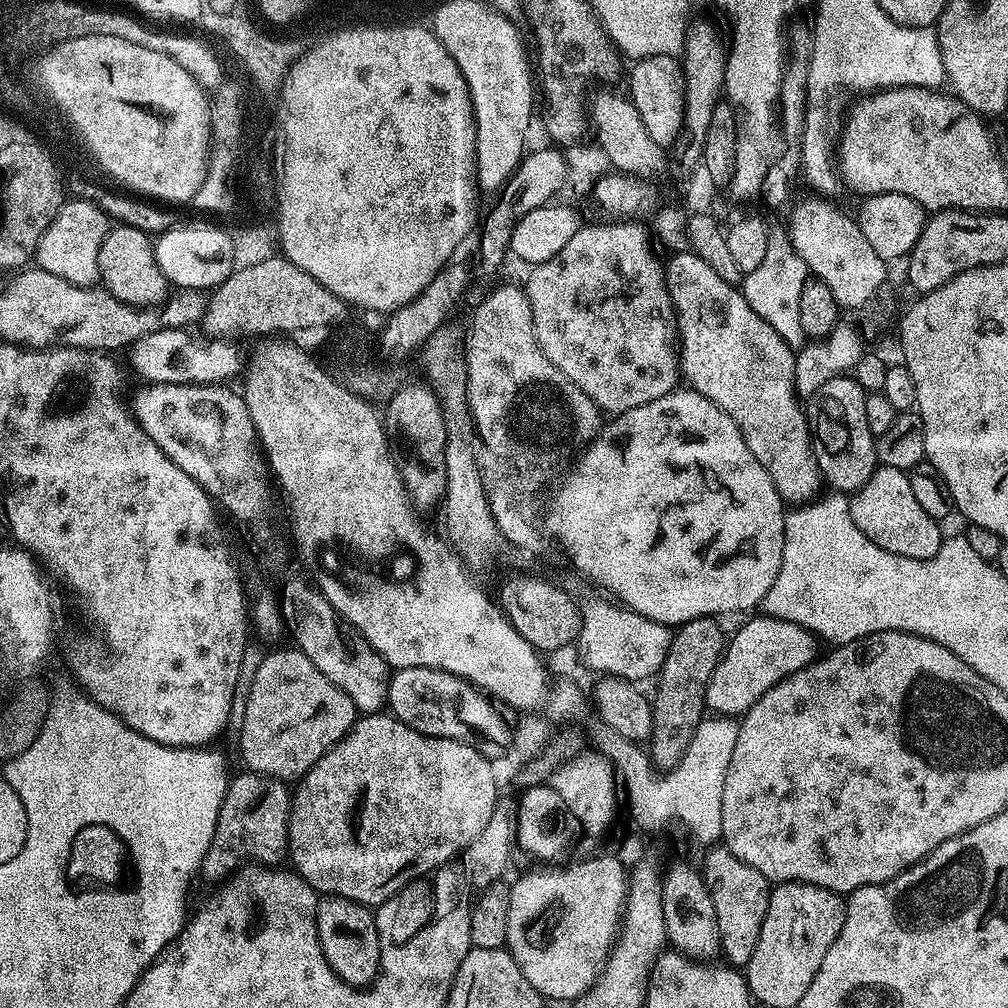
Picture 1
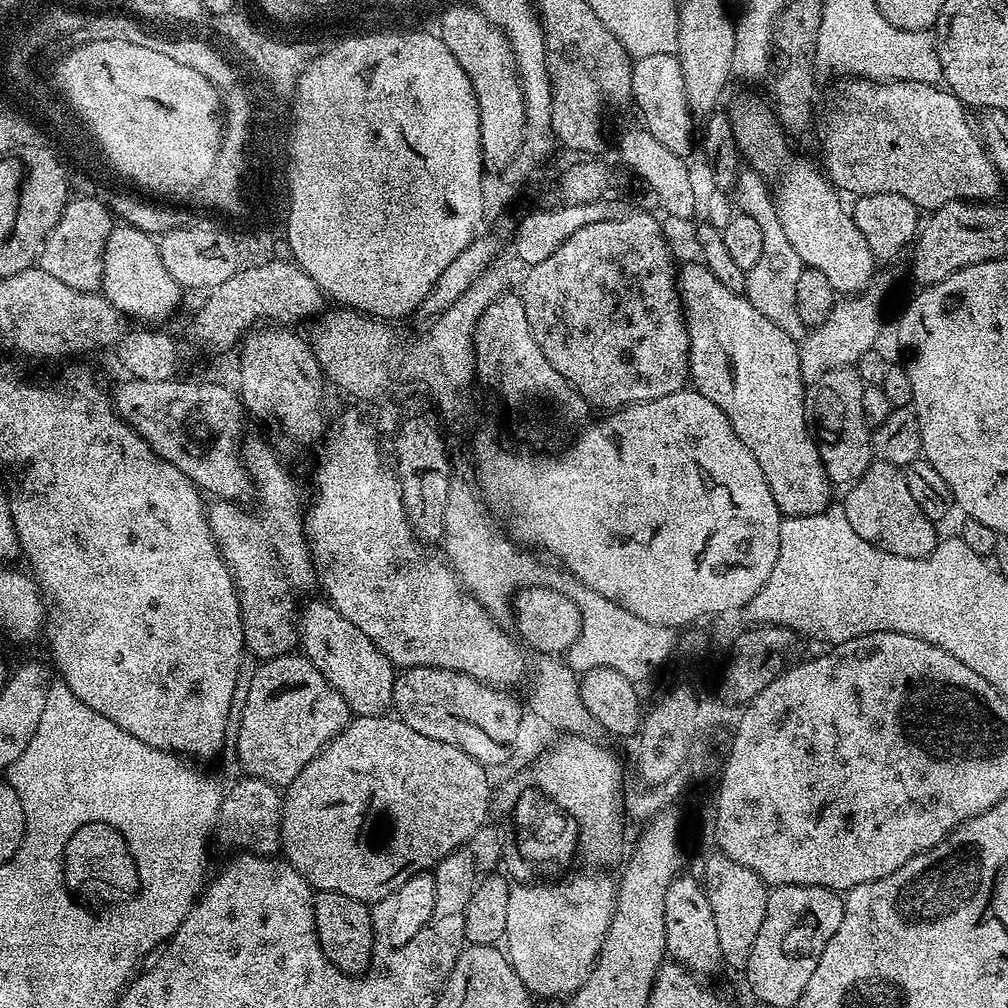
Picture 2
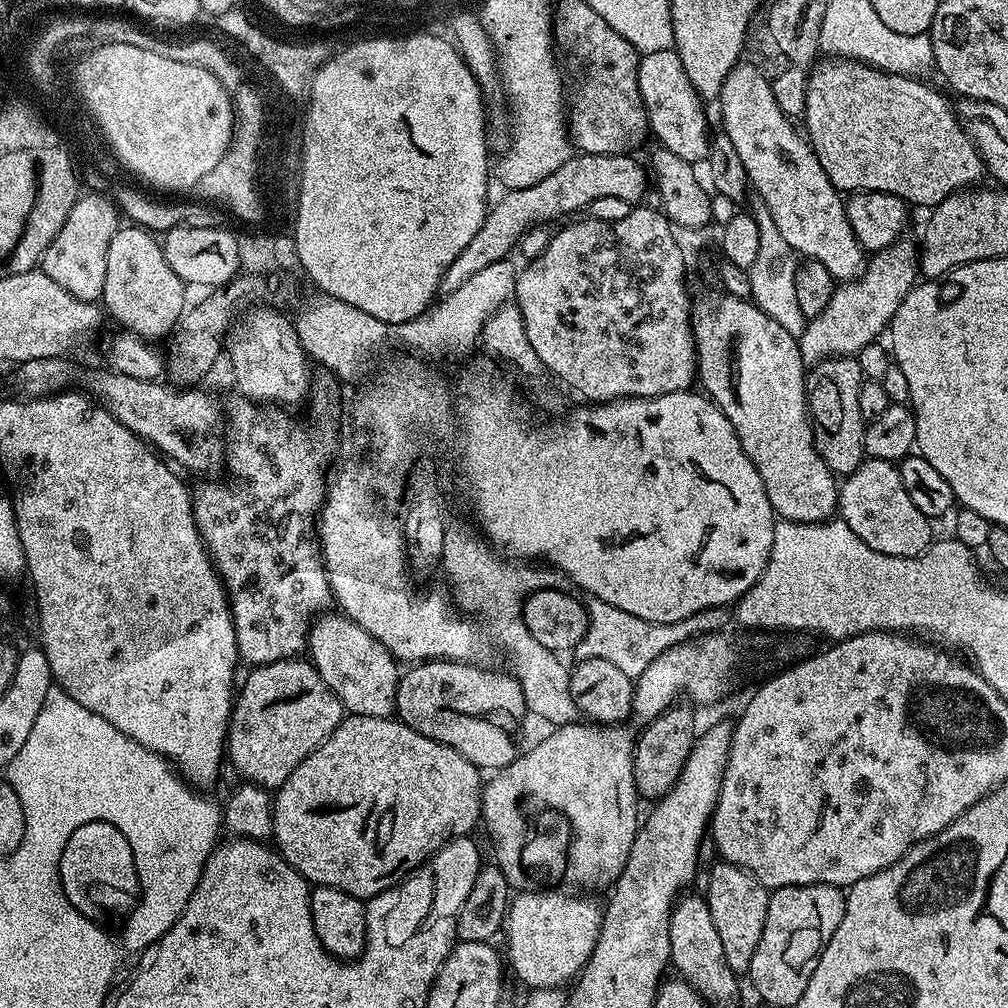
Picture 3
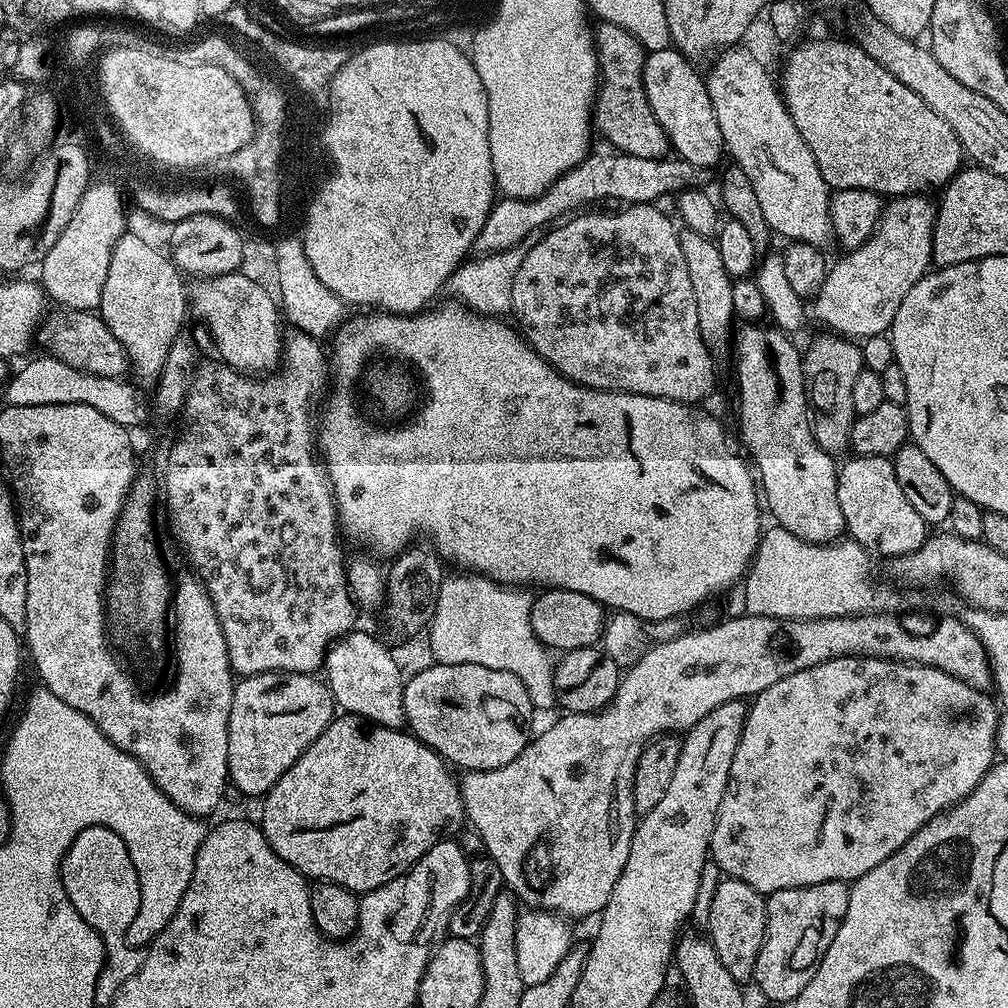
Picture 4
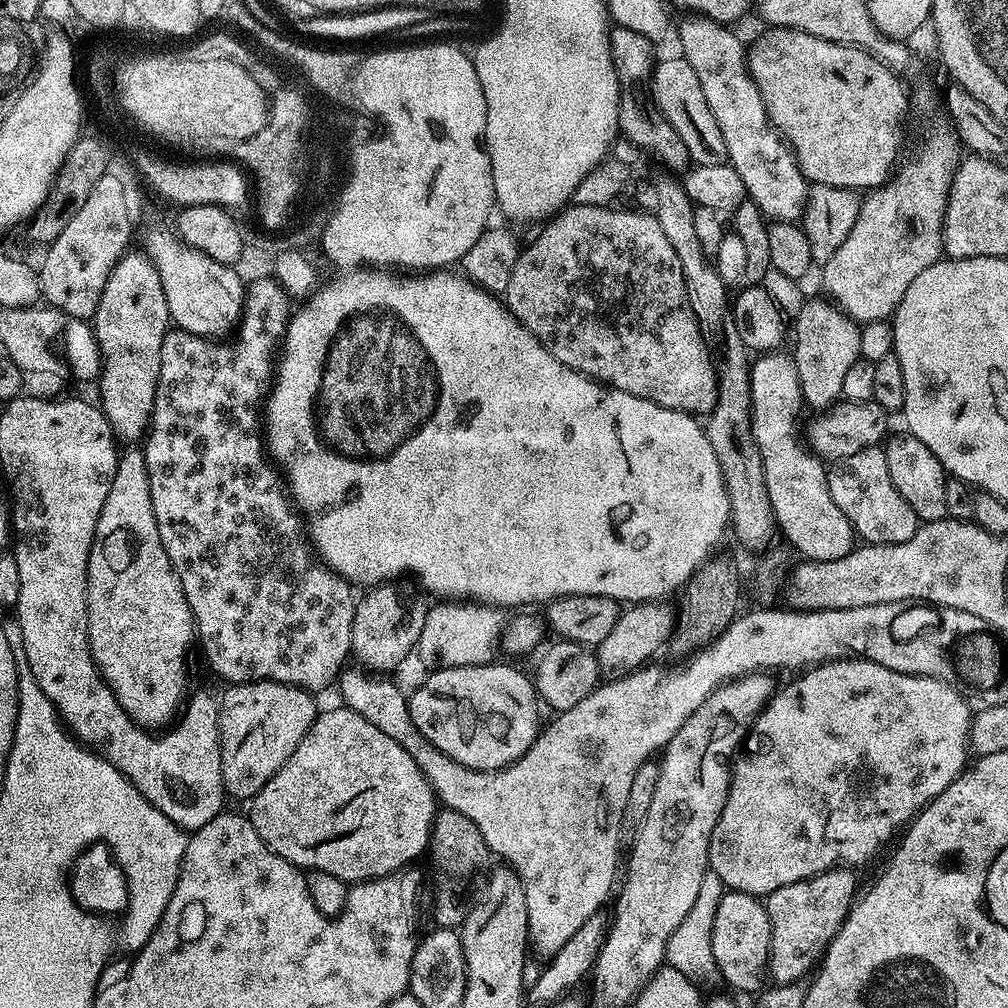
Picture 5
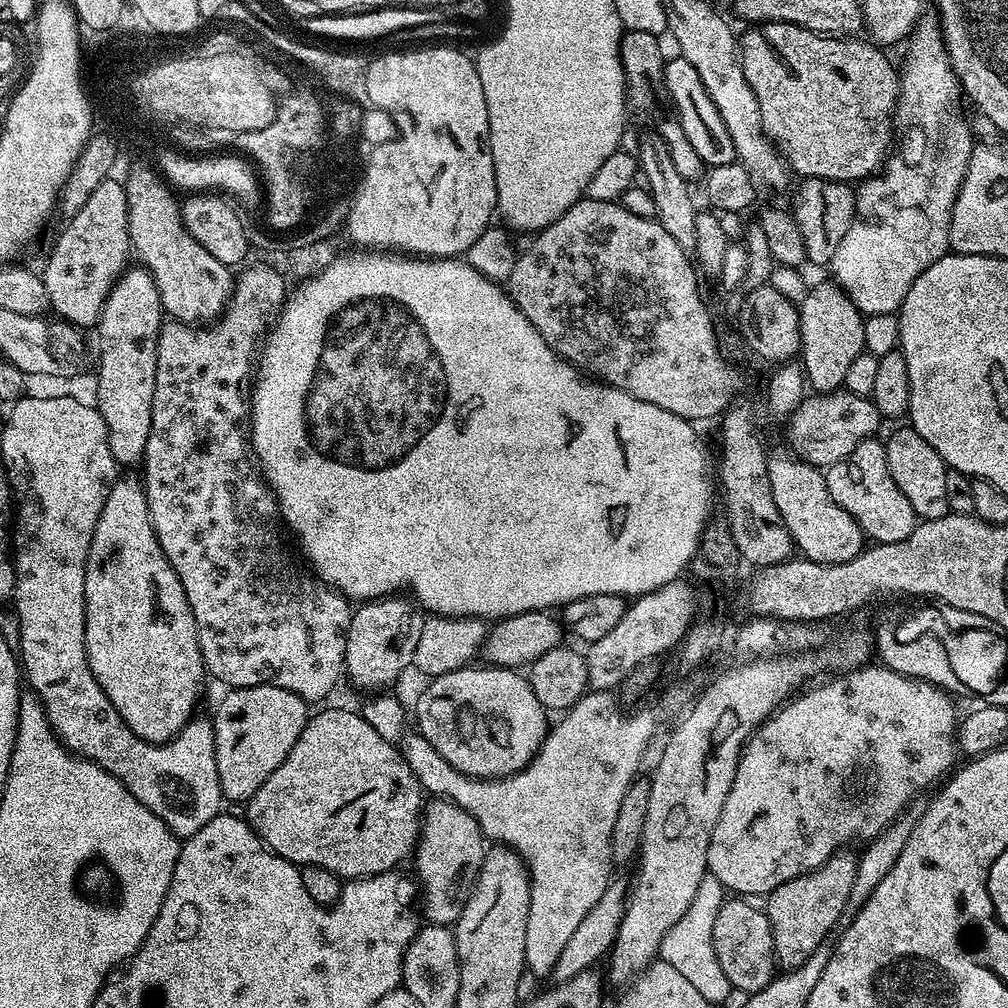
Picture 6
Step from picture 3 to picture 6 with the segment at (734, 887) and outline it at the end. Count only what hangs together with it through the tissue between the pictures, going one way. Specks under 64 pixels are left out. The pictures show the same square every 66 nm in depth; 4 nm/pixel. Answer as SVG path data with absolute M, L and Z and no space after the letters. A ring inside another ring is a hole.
M744 898L725 899L714 922L713 944L719 965L733 989L751 994L762 990L777 975L776 955L772 952L774 938L767 911L755 908Z

